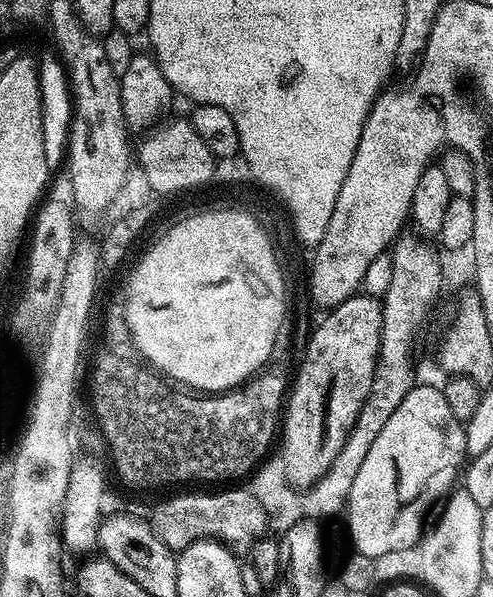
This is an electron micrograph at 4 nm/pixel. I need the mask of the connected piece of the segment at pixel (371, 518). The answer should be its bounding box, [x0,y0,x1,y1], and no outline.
[344,383,467,557]

